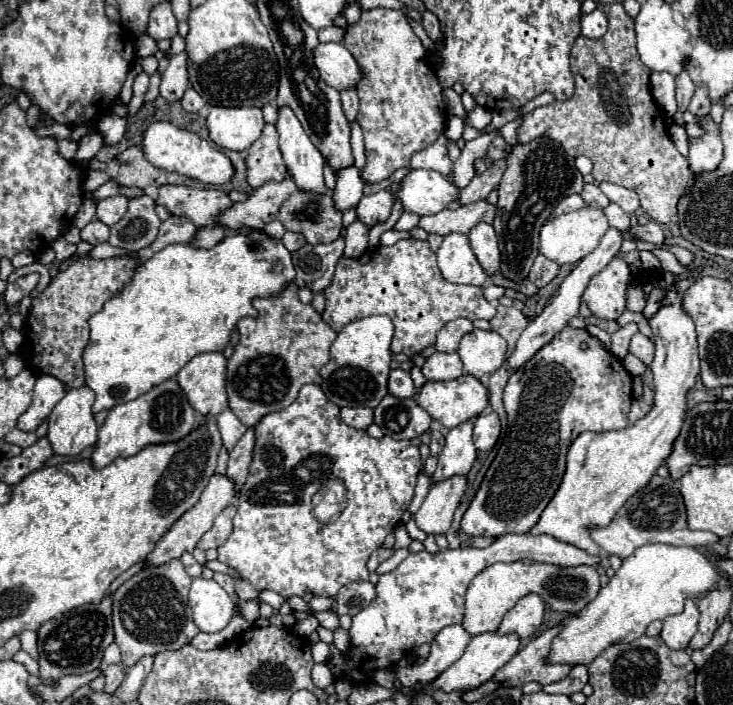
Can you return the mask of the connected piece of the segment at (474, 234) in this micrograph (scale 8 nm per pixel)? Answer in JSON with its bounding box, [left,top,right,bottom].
[469,223,501,275]

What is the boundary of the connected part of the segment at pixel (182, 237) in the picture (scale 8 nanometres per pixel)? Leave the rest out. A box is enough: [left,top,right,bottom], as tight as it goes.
[21,215,197,389]

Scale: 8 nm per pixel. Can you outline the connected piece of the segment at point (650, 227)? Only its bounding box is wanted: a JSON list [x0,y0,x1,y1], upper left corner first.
[641,221,663,245]

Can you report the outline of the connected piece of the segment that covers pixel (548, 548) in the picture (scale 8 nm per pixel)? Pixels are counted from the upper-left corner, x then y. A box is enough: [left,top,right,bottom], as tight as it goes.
[327,535,601,683]

